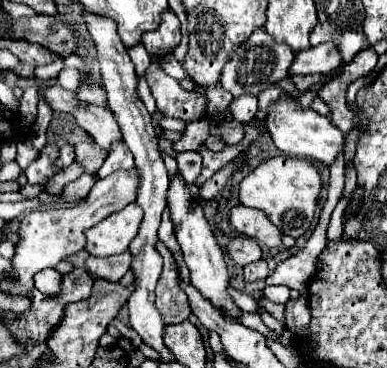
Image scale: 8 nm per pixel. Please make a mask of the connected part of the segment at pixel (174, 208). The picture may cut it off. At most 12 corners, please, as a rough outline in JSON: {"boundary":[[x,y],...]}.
{"boundary":[[181,175],[167,203],[191,285],[231,319],[269,331],[227,293],[223,251]]}

